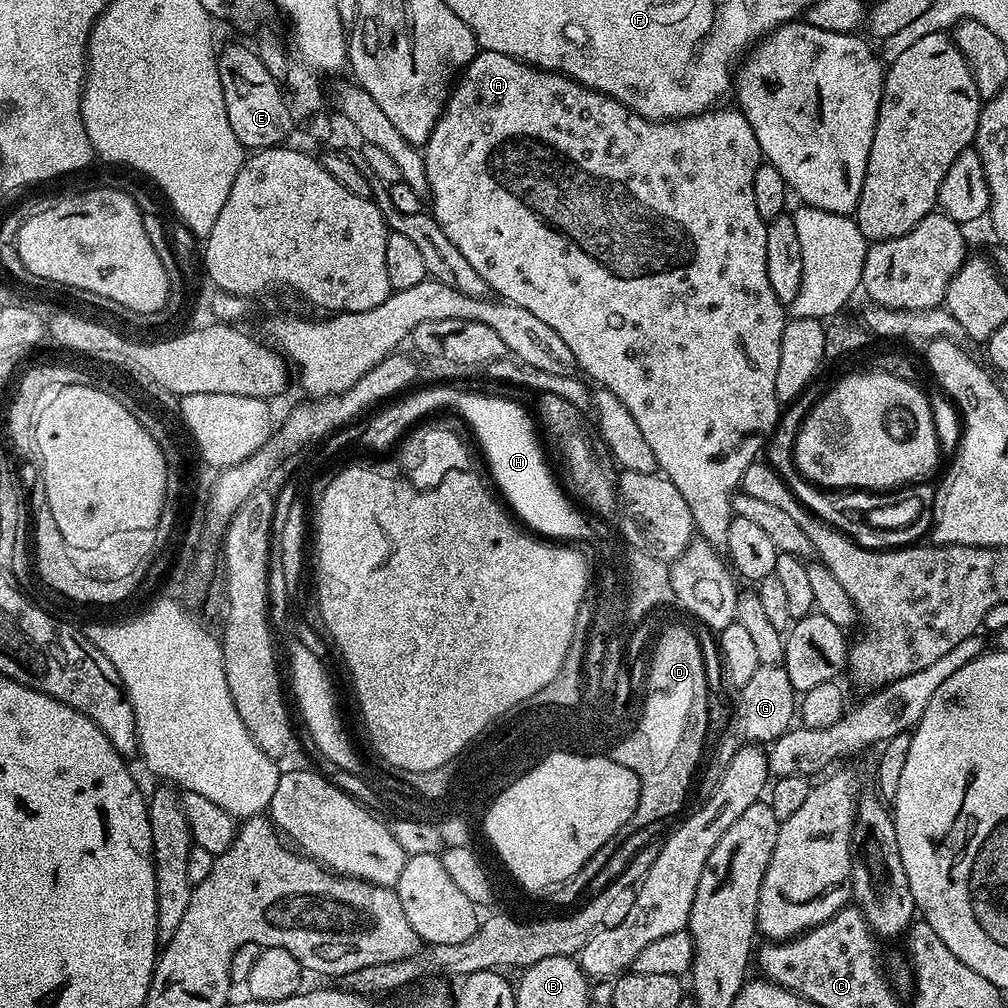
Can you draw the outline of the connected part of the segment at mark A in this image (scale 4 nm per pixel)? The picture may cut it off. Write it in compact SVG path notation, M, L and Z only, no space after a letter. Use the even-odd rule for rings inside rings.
M480 50L455 81L448 102L444 106L444 113L438 118L428 143L422 148L426 178L428 179L428 196L430 201L432 200L430 213L437 220L438 226L442 226L442 234L446 234L446 238L450 238L450 242L454 242L454 246L458 246L458 250L462 250L466 262L470 262L470 266L474 266L474 270L478 270L480 277L499 299L506 300L514 306L522 306L522 310L530 310L530 314L537 316L541 322L546 322L546 326L550 326L550 330L555 330L558 338L562 338L562 342L566 342L566 346L570 346L570 354L574 354L579 371L581 373L584 371L583 375L589 381L597 380L595 383L599 387L610 390L617 398L621 399L623 409L626 409L628 415L634 418L634 422L638 422L642 434L646 437L646 443L650 446L650 450L654 450L657 469L667 476L670 482L674 482L674 486L678 486L678 494L682 494L682 498L686 498L686 502L690 506L695 531L707 544L711 544L717 550L724 548L726 533L730 530L730 522L734 515L732 497L741 487L746 470L751 464L757 463L759 456L756 455L759 452L761 455L765 451L768 437L776 429L776 421L780 418L782 405L776 398L774 378L778 374L780 343L786 323L785 305L781 304L779 298L774 294L774 289L770 286L770 274L766 274L766 230L768 225L762 218L762 214L758 214L758 205L754 203L754 174L762 162L758 138L754 138L754 130L739 107L724 107L717 106L707 112L699 112L697 116L685 116L683 120L647 120L634 110L622 106L622 102L618 102L614 97L595 92L592 88L584 88L579 82L571 80L568 76L563 76L560 72L545 72L542 68L533 68L532 65L524 64L512 56Z

